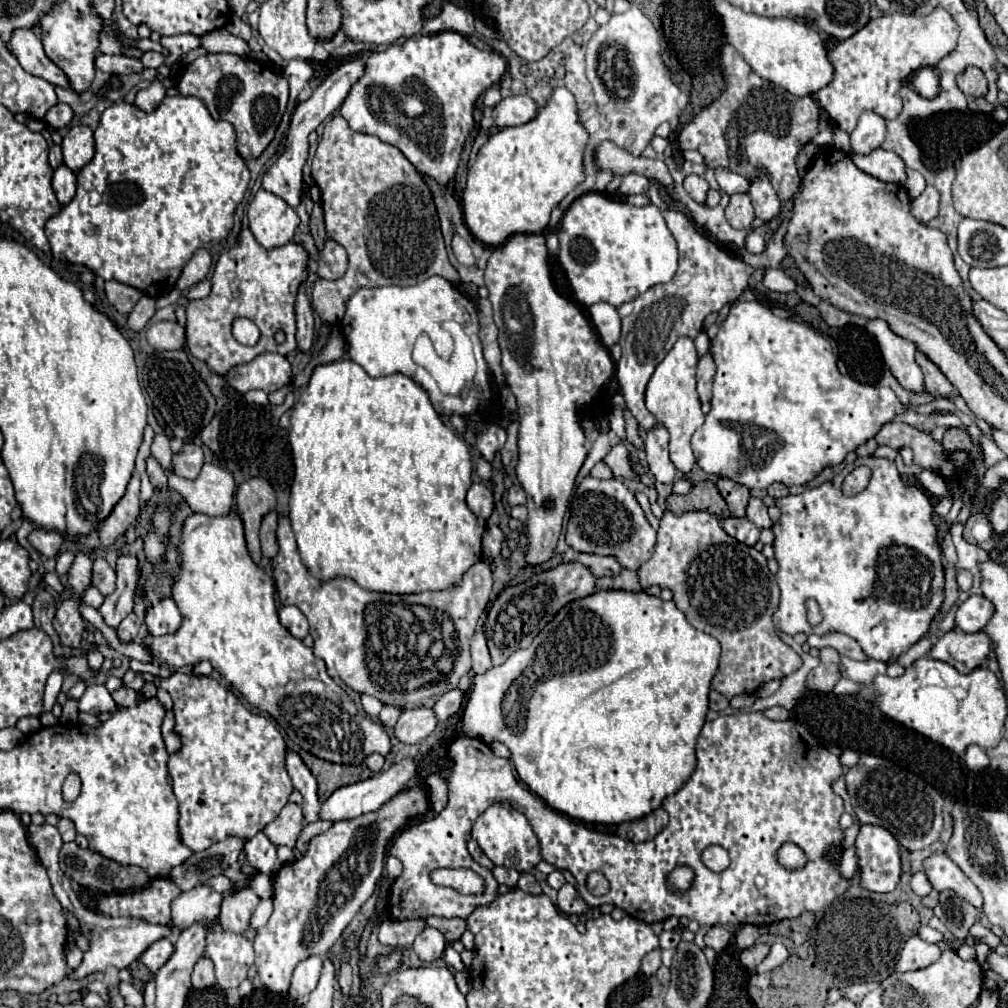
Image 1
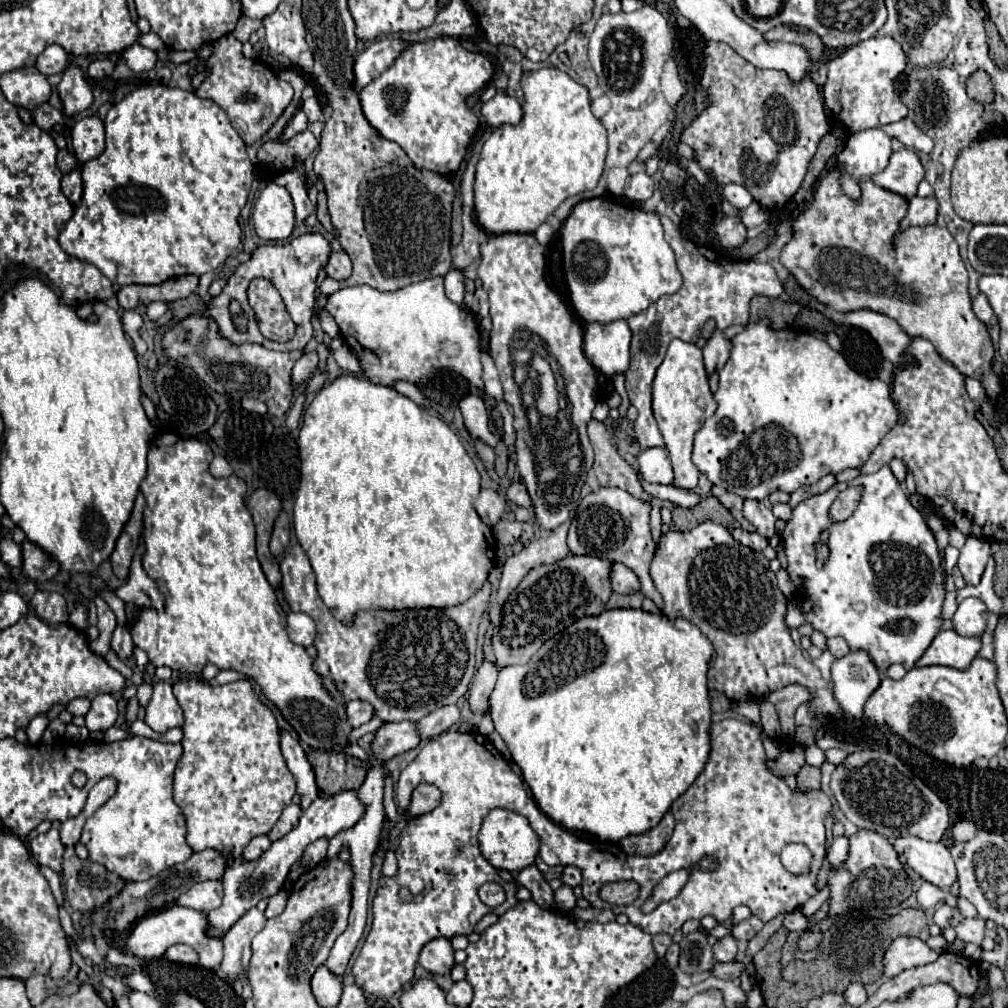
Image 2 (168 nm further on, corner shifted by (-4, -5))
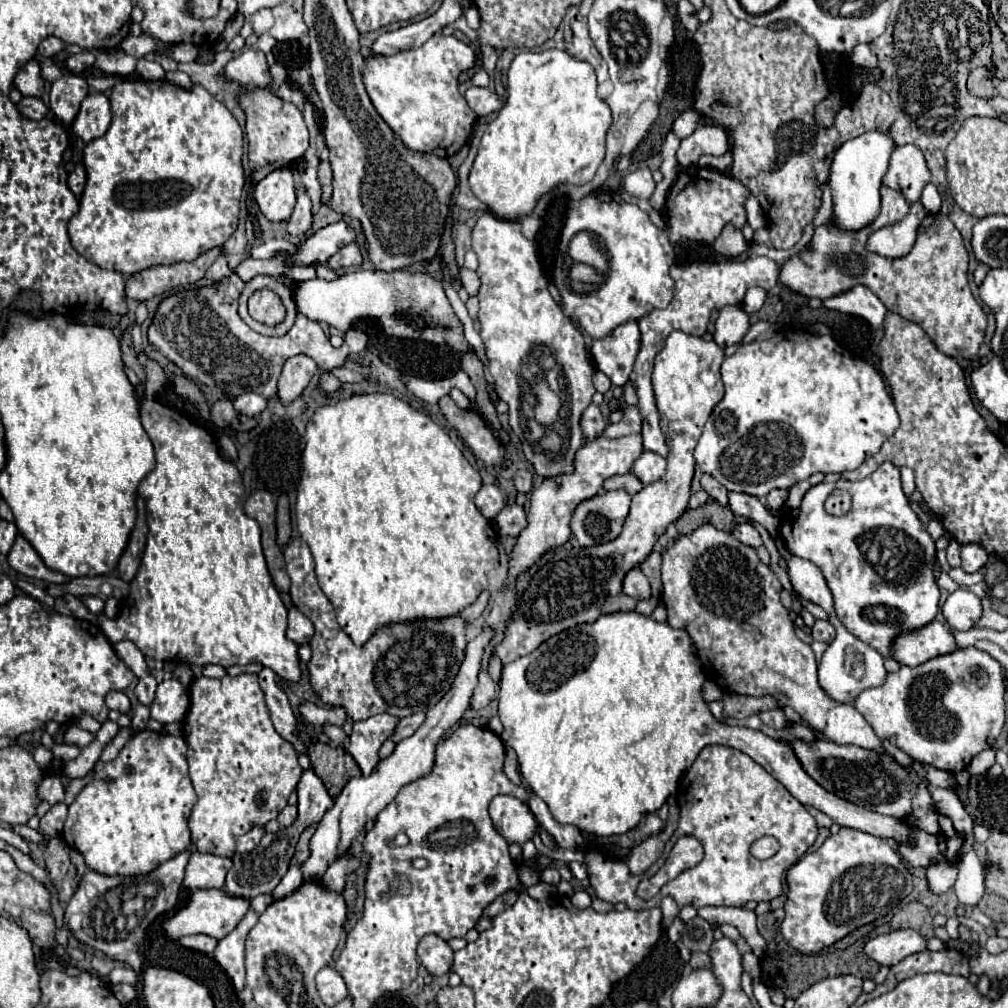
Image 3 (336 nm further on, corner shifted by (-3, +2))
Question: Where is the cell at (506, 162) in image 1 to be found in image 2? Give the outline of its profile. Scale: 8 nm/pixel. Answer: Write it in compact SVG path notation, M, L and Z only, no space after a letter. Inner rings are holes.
M538 69L530 71L522 79L524 89L524 117L518 125L502 125L492 131L482 147L480 161L476 165L474 183L474 211L478 225L488 235L500 233L534 233L556 207L578 193L596 187L606 157L606 129L592 115L588 91L572 81L560 69Z

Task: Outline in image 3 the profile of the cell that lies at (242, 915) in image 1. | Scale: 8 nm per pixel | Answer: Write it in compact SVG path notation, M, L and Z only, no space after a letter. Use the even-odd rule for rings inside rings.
M253 908L245 914L245 918L237 924L237 928L219 940L215 948L215 960L221 964L221 968L227 972L227 976L233 980L233 986L237 992L245 986L245 938L249 930L257 924L257 914Z

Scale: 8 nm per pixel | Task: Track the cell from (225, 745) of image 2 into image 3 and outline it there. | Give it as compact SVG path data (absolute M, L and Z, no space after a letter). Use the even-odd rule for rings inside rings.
M239 674L239 676L223 676L219 680L215 678L195 678L193 686L193 700L191 700L191 706L189 706L189 712L185 716L185 722L183 722L183 738L187 742L187 762L189 762L189 776L191 776L191 782L195 786L195 792L197 792L197 804L193 806L193 812L189 816L189 830L191 830L191 840L193 844L197 846L199 852L209 852L209 854L215 854L215 856L225 856L225 858L231 858L233 852L235 852L235 840L249 832L253 826L265 826L269 820L275 820L277 814L287 806L287 798L289 794L295 790L297 782L299 782L299 774L303 772L301 766L297 764L297 750L293 748L291 742L287 742L283 736L277 734L277 730L273 728L271 724L271 718L269 718L269 710L267 710L267 704L265 704L265 698L263 698L263 692L259 690L259 682L257 682L257 674Z

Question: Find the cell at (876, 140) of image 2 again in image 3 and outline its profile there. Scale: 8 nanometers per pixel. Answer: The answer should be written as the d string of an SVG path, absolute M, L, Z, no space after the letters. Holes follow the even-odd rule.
M871 130L857 138L847 140L833 158L831 174L829 174L829 188L833 196L833 222L837 228L847 232L857 232L865 226L869 226L881 212L881 200L879 200L879 188L881 180L889 166L891 150L895 148L895 142L889 134Z

